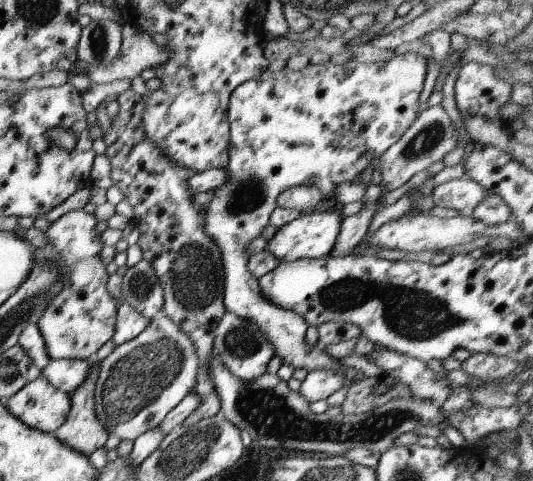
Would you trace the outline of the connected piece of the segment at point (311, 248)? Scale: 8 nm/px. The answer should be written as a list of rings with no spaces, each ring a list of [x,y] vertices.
[[[329,211],[304,213],[293,221],[286,223],[275,230],[275,233],[266,242],[266,250],[280,262],[292,262],[301,258],[319,259],[325,257],[333,247],[341,223],[341,214]]]

